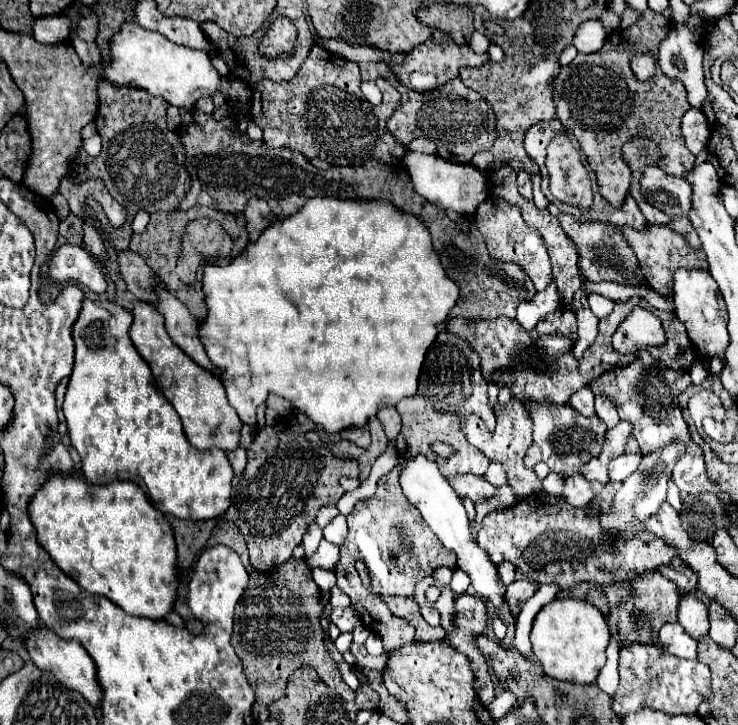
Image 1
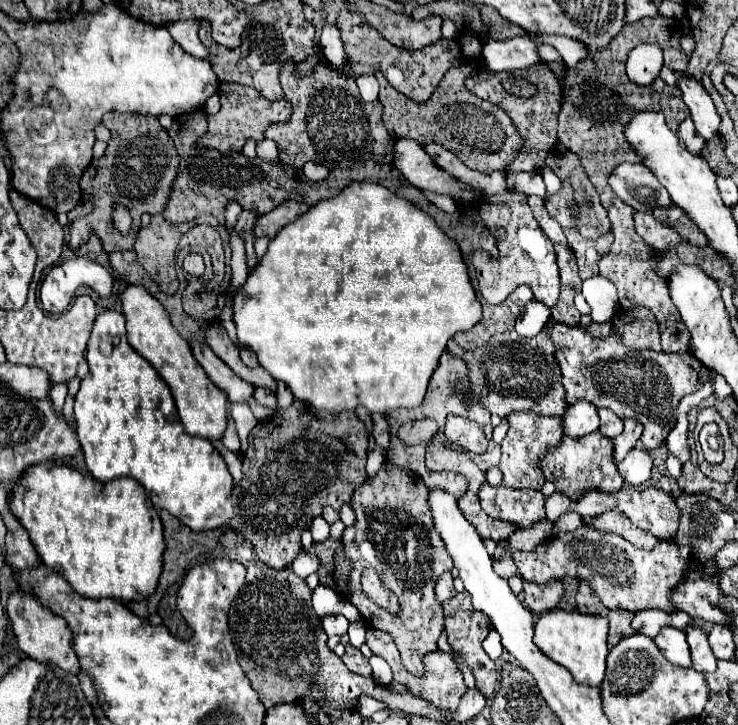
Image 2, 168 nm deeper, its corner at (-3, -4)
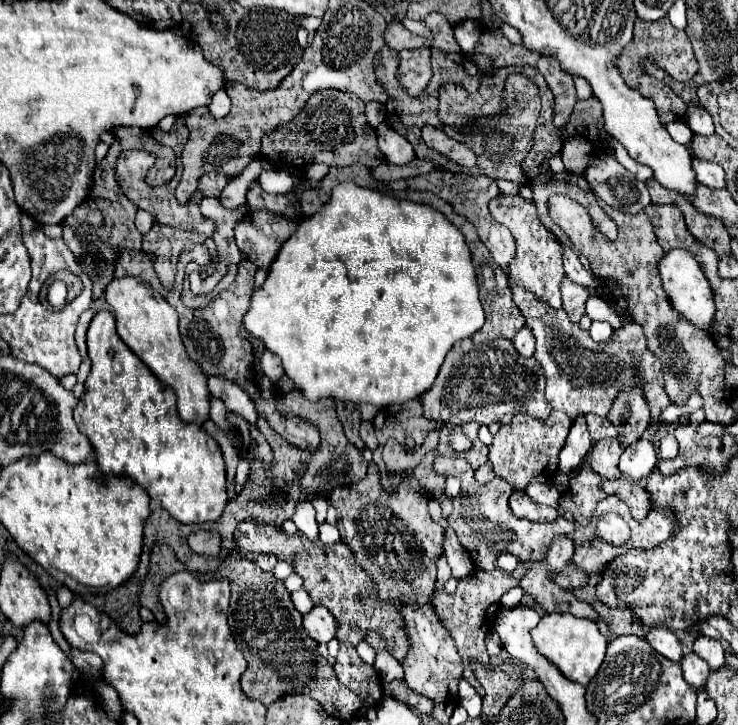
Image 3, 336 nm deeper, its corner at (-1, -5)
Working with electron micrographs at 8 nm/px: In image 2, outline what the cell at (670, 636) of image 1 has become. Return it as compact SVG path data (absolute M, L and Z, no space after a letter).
M664 627L658 637L654 639L662 655L672 663L680 667L692 667L692 657L690 657L690 647L686 643L686 633L674 627Z

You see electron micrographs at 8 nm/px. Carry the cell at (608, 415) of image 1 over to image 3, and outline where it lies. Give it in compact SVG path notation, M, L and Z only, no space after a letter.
M586 414L586 424L588 424L588 432L590 432L590 440L592 444L600 442L602 438L612 438L616 436L616 426L608 420L608 418L600 418L596 414Z

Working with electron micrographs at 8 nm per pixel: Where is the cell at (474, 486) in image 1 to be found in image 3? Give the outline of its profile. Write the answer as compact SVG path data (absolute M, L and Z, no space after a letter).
M518 490L512 492L510 496L510 508L518 518L526 518L530 522L554 522L560 516L556 508L536 504L524 492L518 492Z

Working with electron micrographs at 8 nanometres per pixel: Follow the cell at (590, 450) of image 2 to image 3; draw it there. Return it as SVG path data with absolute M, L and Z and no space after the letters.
M604 438L590 448L588 456L584 458L584 464L590 462L590 466L594 466L594 470L598 470L598 474L602 474L604 478L620 478L618 460L622 452L624 448L616 438Z

